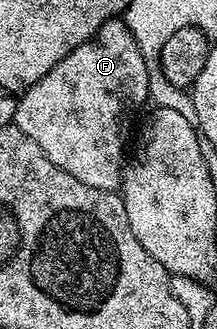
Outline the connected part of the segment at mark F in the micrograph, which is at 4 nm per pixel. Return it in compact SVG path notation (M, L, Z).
M123 18L106 21L98 33L62 57L42 81L24 91L16 106L16 127L58 169L78 177L82 185L116 191L126 162L132 118L148 99L148 67L149 60L138 49L138 41L134 41L134 33L130 33Z

